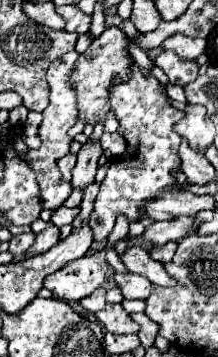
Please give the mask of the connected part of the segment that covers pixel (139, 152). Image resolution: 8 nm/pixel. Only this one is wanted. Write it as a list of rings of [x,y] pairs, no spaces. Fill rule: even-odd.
[[[131,60],[131,78],[127,82],[111,86],[109,104],[115,118],[119,120],[117,132],[125,138],[127,148],[121,156],[111,160],[99,196],[95,200],[95,208],[89,216],[89,228],[93,230],[95,242],[107,240],[117,216],[123,214],[129,222],[139,220],[143,214],[143,206],[149,200],[157,198],[163,190],[175,186],[177,180],[173,172],[179,170],[177,152],[181,138],[175,134],[173,126],[183,118],[183,112],[169,106],[157,78],[151,78],[151,74],[145,76],[139,64]]]

